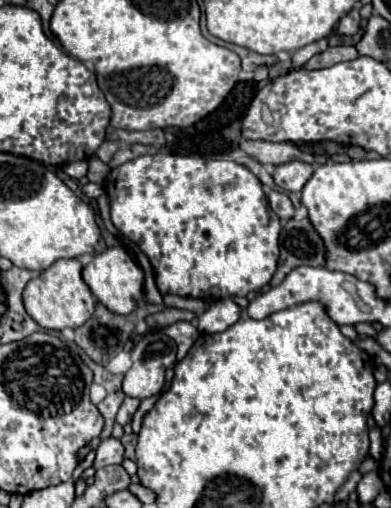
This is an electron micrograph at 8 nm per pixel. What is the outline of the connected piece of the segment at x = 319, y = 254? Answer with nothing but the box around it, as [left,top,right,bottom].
[271,194,325,286]

